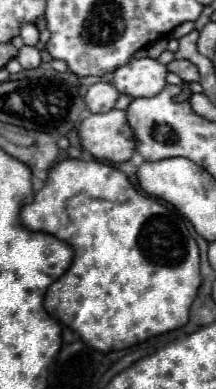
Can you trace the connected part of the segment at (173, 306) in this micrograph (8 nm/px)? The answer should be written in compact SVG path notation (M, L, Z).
M80 158L58 162L50 170L44 188L22 208L20 220L34 232L48 232L72 244L74 262L66 276L60 276L48 288L44 306L52 318L76 330L88 346L100 352L122 350L188 322L190 306L200 286L198 246L178 212L174 220L172 206L142 196L116 166Z

